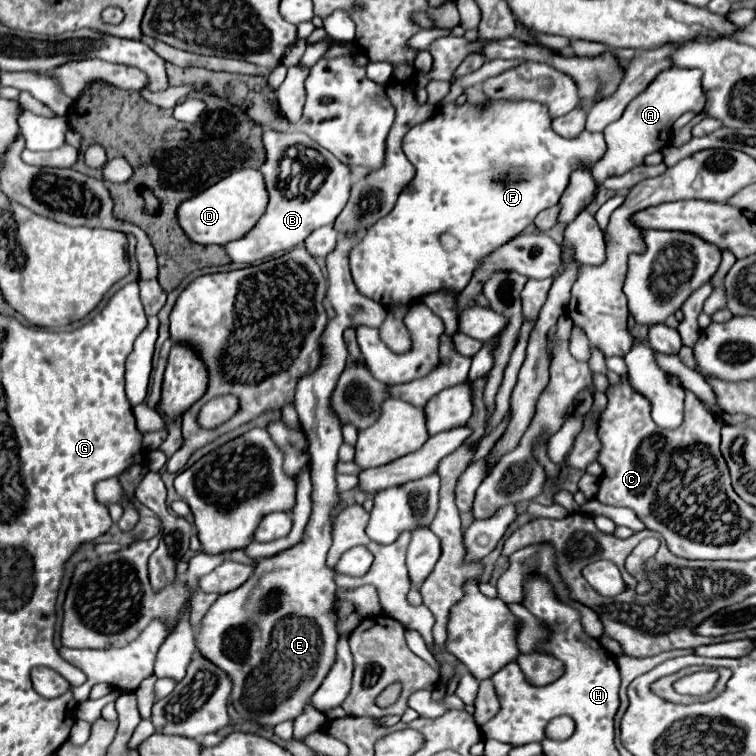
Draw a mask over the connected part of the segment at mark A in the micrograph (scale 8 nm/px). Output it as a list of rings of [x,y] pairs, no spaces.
[[[669,68],[661,72],[637,98],[627,104],[621,118],[603,130],[607,140],[607,154],[593,168],[595,194],[607,178],[621,176],[631,168],[641,166],[647,154],[665,148],[665,136],[669,144],[671,126],[683,112],[703,112],[707,98],[701,88],[701,76],[703,72],[697,68]]]

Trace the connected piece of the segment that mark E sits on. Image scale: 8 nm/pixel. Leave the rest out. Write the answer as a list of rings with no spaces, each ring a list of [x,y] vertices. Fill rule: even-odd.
[[[341,236],[335,252],[327,256],[327,298],[333,304],[335,318],[329,320],[319,340],[319,368],[299,380],[293,400],[299,420],[303,428],[307,428],[307,436],[311,436],[309,456],[313,512],[305,526],[303,540],[271,558],[261,558],[255,572],[243,586],[217,598],[217,602],[203,616],[203,628],[197,634],[197,648],[203,656],[231,676],[231,702],[237,714],[243,720],[253,720],[261,726],[277,726],[283,720],[295,720],[335,662],[335,644],[339,638],[337,618],[331,612],[335,580],[329,576],[329,568],[325,568],[325,556],[331,546],[331,510],[339,502],[335,488],[335,464],[343,436],[339,416],[331,406],[331,394],[347,366],[343,332],[359,326],[377,328],[385,316],[385,308],[363,296],[353,284],[347,252],[355,242],[357,236]]]

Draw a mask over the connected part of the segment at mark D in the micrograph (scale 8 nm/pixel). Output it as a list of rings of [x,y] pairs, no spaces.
[[[239,170],[239,172],[233,172],[231,176],[219,180],[215,186],[199,192],[197,196],[181,202],[177,208],[177,222],[183,228],[183,232],[187,234],[187,238],[197,244],[225,244],[227,240],[235,240],[235,238],[243,236],[243,232],[247,232],[247,228],[251,228],[251,224],[255,224],[255,220],[259,220],[259,216],[265,212],[267,200],[269,198],[265,192],[261,172],[259,170]]]

